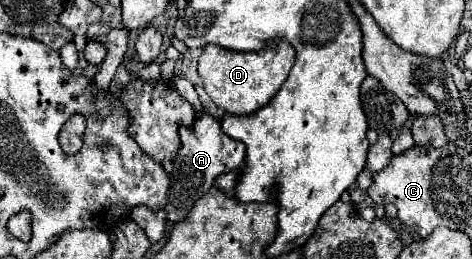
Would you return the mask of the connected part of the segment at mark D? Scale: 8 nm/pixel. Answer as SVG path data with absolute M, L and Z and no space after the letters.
M269 43L259 51L227 51L223 47L205 47L199 57L199 75L203 79L205 91L211 95L213 103L233 115L249 115L267 105L287 79L295 61L295 51L289 43Z

